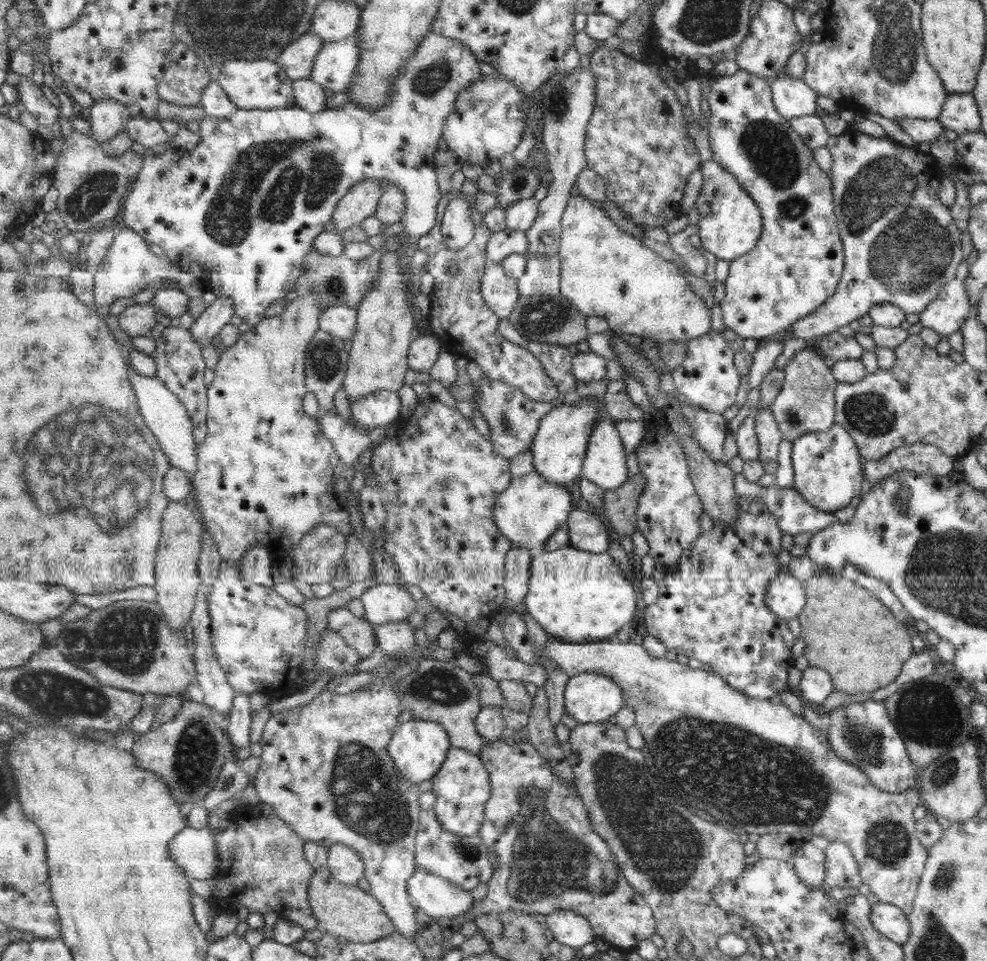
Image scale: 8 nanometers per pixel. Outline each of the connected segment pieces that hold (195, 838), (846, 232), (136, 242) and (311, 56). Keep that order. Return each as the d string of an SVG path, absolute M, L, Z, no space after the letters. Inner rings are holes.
M185 828L171 842L170 853L189 879L211 880L218 875L221 859L209 828Z
M850 126L839 135L830 135L826 142L826 148L828 149L831 158L829 179L831 180L832 187L832 212L836 220L844 257L842 273L836 284L835 292L827 298L826 302L823 302L823 305L820 305L818 309L816 309L814 313L809 314L809 316L801 318L801 320L795 322L795 324L791 324L791 326L787 327L783 332L771 335L768 338L771 341L783 342L781 338L784 332L788 332L790 338L802 338L804 340L807 340L808 338L816 339L820 335L835 332L837 331L837 328L849 325L850 322L857 321L862 315L867 314L873 306L877 305L895 306L903 312L903 315L921 313L930 300L933 300L937 296L937 293L944 286L944 283L954 278L954 272L962 259L959 240L960 230L955 227L954 222L951 219L950 208L943 206L937 197L937 190L941 178L941 172L939 171L940 165L929 153L924 153L914 147L905 147L904 145L891 140L888 136L881 138L871 137L852 129Z
M125 226L118 232L113 246L109 250L107 256L94 268L94 277L96 285L94 293L96 296L96 310L101 316L111 316L111 306L118 298L127 298L152 287L157 282L163 279L170 279L171 281L181 282L183 288L193 284L199 284L199 288L204 286L202 282L197 282L191 274L183 272L181 268L175 266L165 255L155 254L151 252L151 244L143 239L143 236L135 233L132 228Z
M304 34L281 50L279 62L292 79L309 79L313 74L315 59L324 44L324 39L318 34Z

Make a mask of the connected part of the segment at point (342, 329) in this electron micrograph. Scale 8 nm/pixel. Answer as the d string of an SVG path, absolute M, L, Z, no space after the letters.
M337 304L323 312L320 329L350 343L357 326L358 310L345 304Z

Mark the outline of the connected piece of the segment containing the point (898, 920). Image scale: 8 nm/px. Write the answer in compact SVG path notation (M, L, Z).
M877 901L870 904L869 915L872 927L890 942L903 945L909 938L906 915L896 906Z

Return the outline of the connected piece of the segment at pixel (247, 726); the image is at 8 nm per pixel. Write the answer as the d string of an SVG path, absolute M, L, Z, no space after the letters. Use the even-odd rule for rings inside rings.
M241 693L235 696L234 707L230 712L230 723L226 728L228 738L232 742L231 747L236 749L247 748L251 743L251 702L249 693Z

